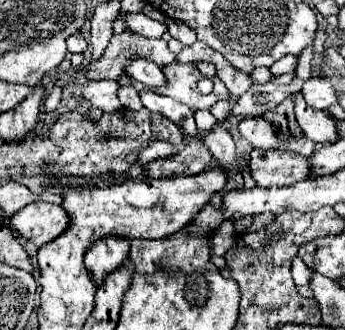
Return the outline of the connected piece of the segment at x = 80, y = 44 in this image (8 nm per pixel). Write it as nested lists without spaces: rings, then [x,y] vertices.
[[[81,31],[79,33],[73,33],[67,39],[67,49],[71,53],[83,53],[83,51],[87,51],[87,39],[85,39],[85,35]]]

